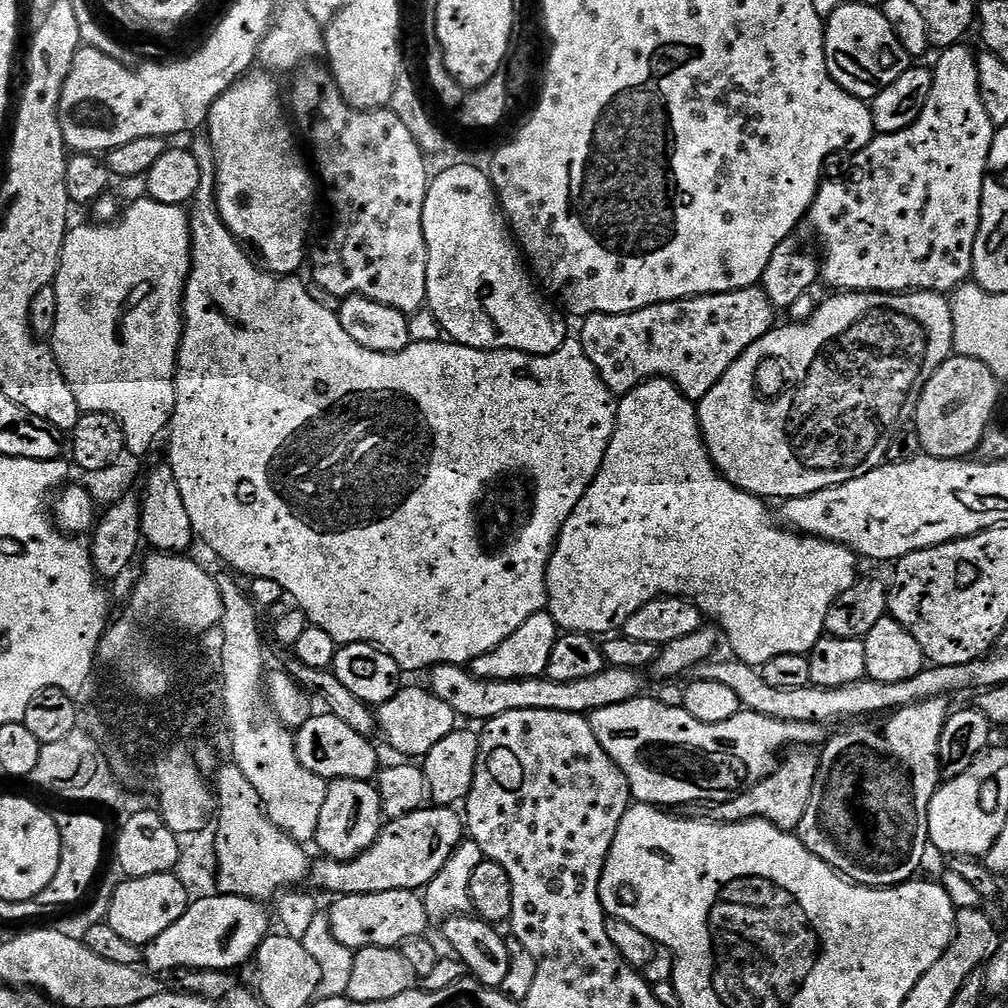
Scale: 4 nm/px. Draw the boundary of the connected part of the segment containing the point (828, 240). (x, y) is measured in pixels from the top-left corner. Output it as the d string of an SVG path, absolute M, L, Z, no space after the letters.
M967 43L955 44L953 48L945 48L934 63L932 73L932 89L930 98L926 98L926 106L922 114L906 130L886 132L877 135L865 146L857 148L852 156L840 168L840 173L833 180L821 179L820 188L816 192L816 201L810 209L812 228L820 235L820 248L822 253L822 280L828 283L832 290L842 292L939 292L951 293L960 287L972 275L972 259L974 258L974 242L980 225L980 207L982 206L982 190L984 189L984 176L988 172L988 159L990 146L994 135L992 119L986 114L986 106L982 106L982 94L978 86L978 70L976 69L975 51L967 48Z

